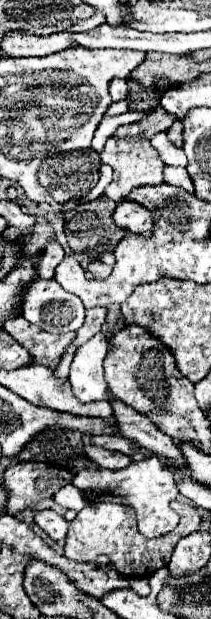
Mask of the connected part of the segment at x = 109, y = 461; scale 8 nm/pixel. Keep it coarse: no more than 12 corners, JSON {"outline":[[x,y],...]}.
{"outline":[[84,438],[86,456],[102,468],[126,468],[132,458]]}

